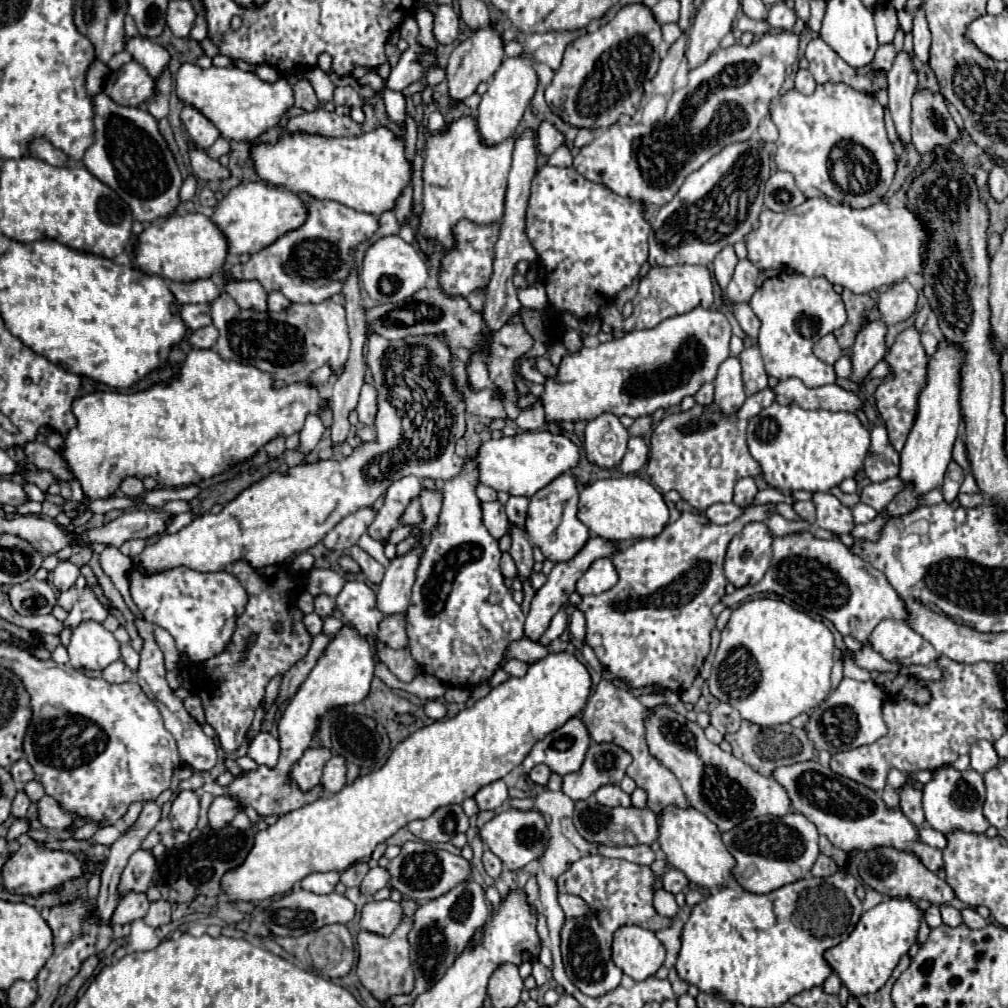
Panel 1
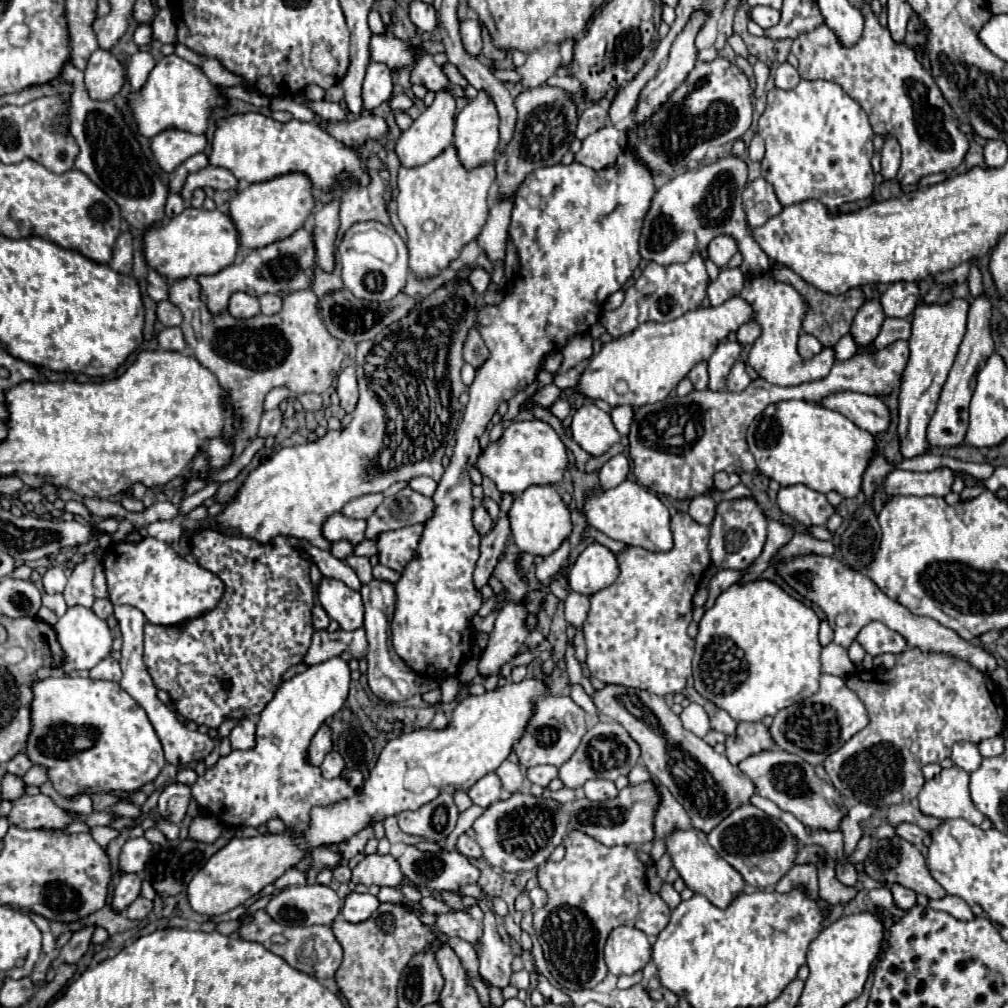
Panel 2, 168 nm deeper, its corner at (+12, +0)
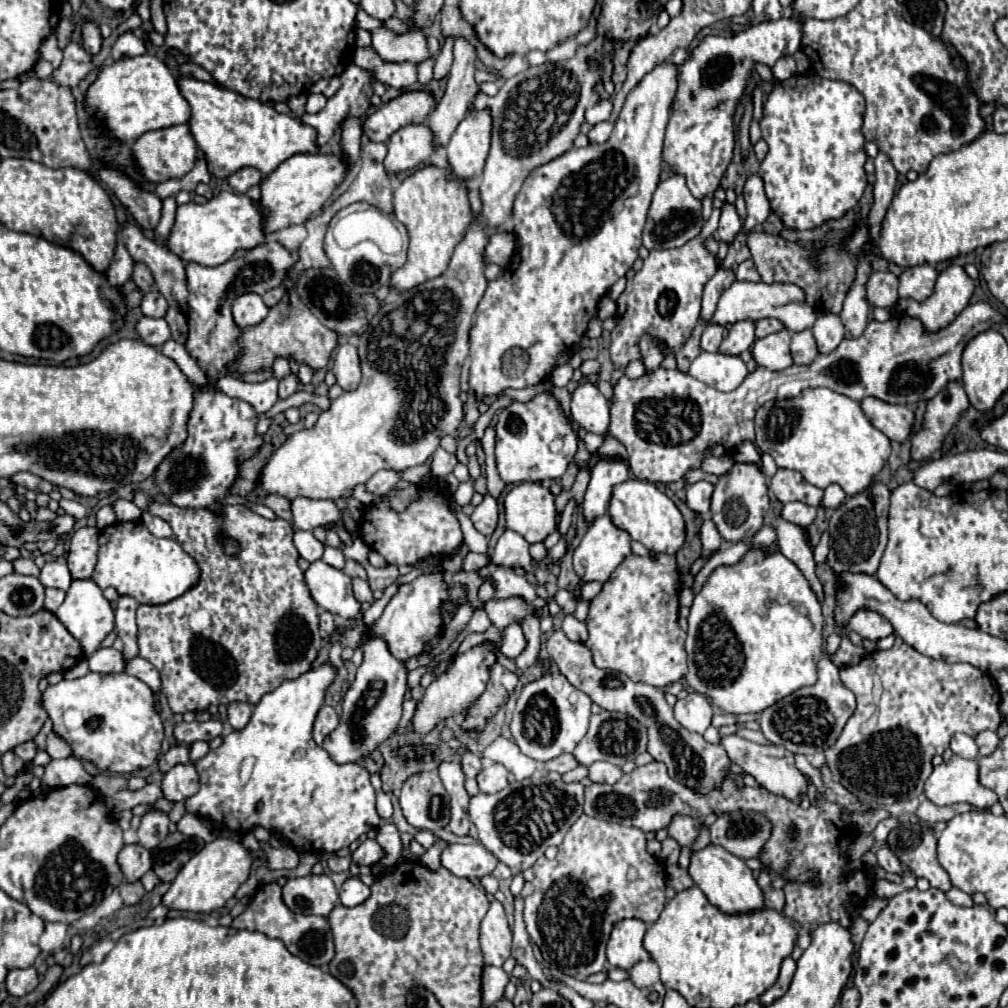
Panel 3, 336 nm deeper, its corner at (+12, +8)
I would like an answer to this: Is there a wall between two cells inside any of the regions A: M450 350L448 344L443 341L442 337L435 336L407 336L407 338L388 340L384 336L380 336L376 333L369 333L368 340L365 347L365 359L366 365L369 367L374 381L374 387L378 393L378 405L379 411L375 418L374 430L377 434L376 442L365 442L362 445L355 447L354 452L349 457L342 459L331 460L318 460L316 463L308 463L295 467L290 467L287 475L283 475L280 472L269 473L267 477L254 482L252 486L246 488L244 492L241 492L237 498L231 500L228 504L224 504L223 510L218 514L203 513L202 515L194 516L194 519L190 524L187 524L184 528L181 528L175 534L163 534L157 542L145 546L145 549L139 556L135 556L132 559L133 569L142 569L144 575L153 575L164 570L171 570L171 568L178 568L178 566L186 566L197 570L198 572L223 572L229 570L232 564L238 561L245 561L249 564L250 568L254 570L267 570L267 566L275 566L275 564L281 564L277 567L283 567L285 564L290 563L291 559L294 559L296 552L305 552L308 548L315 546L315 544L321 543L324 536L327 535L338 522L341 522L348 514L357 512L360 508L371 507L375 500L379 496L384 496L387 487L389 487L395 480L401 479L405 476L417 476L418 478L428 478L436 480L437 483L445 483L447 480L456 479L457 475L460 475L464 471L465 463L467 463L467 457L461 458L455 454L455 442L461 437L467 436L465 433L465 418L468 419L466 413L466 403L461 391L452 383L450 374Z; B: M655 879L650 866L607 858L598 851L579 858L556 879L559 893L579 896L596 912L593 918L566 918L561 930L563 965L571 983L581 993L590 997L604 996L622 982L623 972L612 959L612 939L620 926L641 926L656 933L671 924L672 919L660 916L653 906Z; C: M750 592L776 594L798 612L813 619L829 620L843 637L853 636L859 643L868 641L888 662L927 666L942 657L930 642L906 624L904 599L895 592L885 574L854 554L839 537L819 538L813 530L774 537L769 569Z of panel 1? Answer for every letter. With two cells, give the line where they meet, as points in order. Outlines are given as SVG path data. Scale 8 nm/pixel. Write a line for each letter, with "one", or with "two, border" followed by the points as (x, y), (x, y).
A: one
B: one
C: two, border (905, 621), (889, 617), (883, 619), (872, 630), (868, 640)

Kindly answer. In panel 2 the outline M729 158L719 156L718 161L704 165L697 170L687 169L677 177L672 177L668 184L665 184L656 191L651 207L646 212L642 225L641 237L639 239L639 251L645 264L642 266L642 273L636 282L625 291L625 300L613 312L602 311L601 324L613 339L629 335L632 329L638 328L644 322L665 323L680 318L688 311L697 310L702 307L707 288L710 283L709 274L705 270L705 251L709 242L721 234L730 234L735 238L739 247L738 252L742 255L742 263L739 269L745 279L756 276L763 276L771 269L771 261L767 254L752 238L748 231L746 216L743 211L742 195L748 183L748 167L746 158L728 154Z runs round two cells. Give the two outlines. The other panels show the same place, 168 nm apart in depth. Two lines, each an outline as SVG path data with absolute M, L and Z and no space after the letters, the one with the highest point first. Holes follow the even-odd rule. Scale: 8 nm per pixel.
M730 153L728 157L719 156L718 161L695 171L687 169L656 191L639 239L639 251L645 262L656 262L660 266L683 263L694 253L705 254L715 236L730 234L742 255L739 269L745 279L768 273L771 261L748 231L743 211L742 195L748 183L746 158Z
M694 253L683 263L660 266L656 262L645 262L642 273L636 282L625 291L625 300L613 312L602 311L601 324L613 339L629 335L632 329L638 328L644 322L665 323L680 318L688 311L702 307L707 288L710 283L709 274L705 270L705 256Z

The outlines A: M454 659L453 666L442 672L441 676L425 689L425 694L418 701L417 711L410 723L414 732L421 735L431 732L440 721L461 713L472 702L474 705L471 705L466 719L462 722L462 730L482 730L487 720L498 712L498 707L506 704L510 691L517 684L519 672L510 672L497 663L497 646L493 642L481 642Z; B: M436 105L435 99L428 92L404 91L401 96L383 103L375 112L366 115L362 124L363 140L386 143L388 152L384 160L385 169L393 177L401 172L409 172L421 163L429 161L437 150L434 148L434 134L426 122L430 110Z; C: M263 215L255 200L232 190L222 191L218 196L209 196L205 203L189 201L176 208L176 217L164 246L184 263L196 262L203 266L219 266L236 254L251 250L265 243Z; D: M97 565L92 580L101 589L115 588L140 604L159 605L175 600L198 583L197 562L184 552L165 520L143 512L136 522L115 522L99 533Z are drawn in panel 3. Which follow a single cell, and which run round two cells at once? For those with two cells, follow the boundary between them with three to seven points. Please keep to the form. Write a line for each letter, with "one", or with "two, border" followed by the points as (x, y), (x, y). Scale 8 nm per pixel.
A: two, border (496, 662), (489, 670), (489, 677), (484, 689), (473, 701)
B: two, border (425, 121), (403, 125), (386, 143)
C: one
D: two, border (140, 519), (157, 537), (173, 537)

